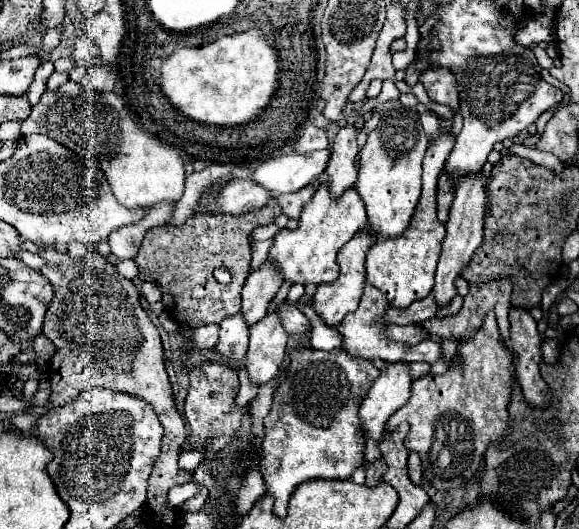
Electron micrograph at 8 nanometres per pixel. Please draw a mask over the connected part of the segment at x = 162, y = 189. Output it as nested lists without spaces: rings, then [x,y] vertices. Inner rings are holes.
[[[67,80],[57,90],[45,90],[21,124],[23,136],[35,132],[61,142],[77,154],[97,158],[115,198],[127,208],[151,208],[163,200],[177,202],[183,194],[185,172],[179,152],[143,132],[129,118],[123,100],[115,92],[97,94],[73,80]]]

